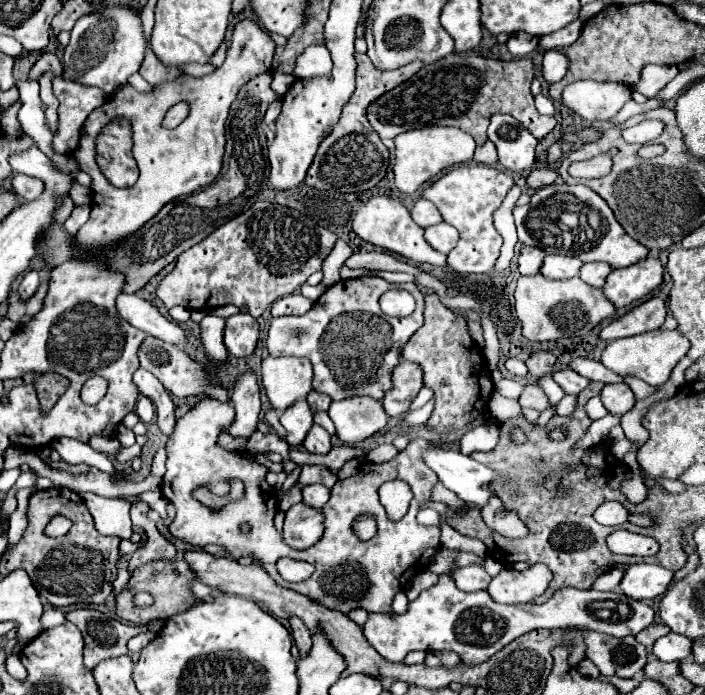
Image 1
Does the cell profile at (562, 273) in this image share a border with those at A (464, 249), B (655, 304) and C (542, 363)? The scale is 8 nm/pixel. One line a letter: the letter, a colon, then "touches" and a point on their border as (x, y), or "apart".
A: apart
B: apart
C: apart

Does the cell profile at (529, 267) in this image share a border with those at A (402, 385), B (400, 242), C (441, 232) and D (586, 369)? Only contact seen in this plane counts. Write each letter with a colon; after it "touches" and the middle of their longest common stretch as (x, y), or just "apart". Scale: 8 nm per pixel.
A: apart
B: apart
C: apart
D: apart

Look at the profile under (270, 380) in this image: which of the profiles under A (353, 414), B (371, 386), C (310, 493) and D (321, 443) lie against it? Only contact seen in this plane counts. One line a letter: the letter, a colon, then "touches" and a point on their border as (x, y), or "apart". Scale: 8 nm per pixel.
A: apart
B: touches (299, 356)
C: apart
D: apart

